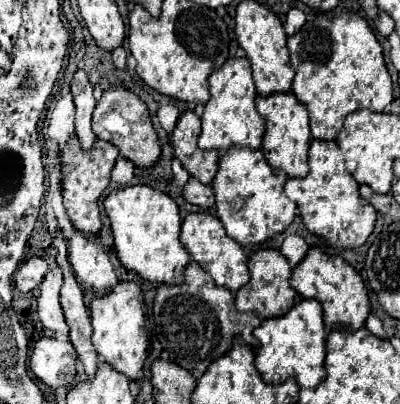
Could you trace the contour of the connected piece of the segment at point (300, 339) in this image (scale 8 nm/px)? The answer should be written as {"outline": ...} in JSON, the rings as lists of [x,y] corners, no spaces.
{"outline":[[[301,298],[283,316],[267,318],[255,328],[255,338],[259,346],[255,348],[255,368],[261,378],[269,384],[281,384],[293,378],[301,388],[315,388],[325,378],[325,324],[321,304],[317,300]]]}

